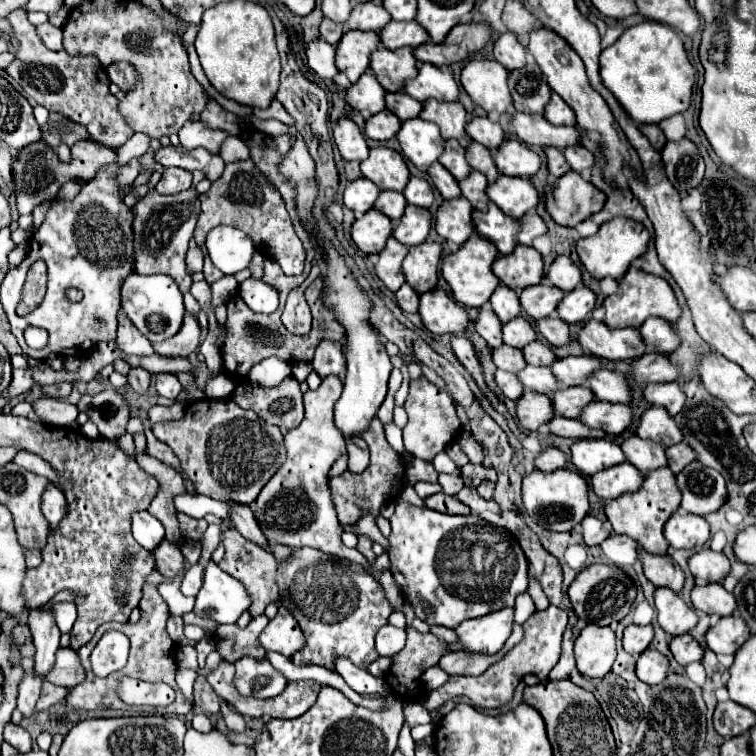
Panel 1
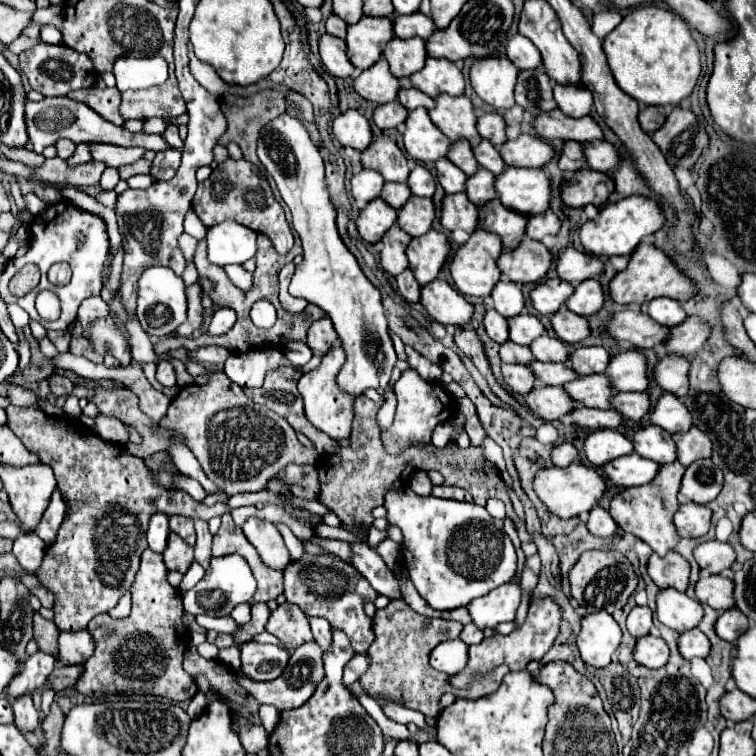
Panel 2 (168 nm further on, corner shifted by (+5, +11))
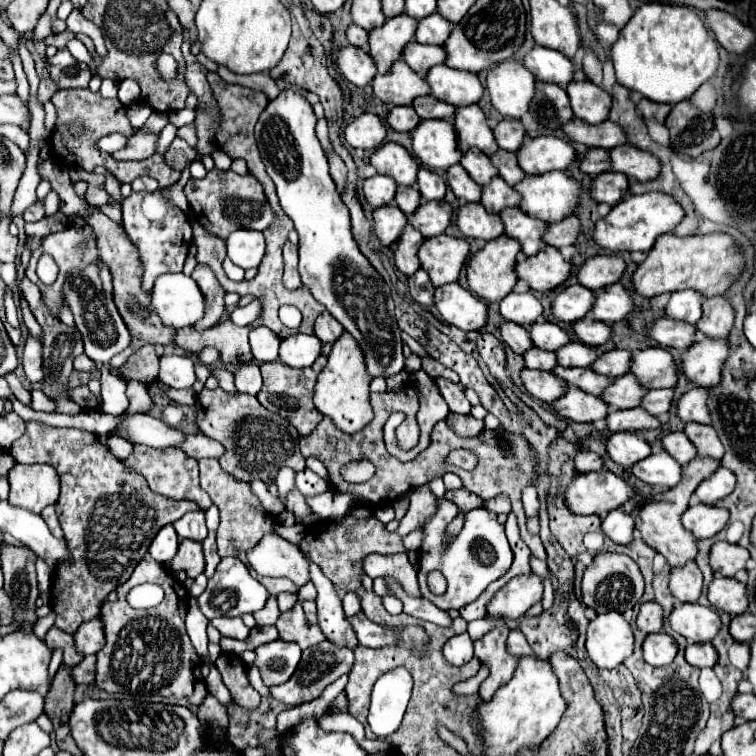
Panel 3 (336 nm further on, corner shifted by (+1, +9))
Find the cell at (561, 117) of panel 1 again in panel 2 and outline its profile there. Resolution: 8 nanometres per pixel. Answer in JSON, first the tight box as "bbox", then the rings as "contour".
{"bbox":[554,85,592,117],"contour":[[[554,85],[554,99],[558,109],[570,117],[584,117],[592,109],[592,93],[586,87]]]}

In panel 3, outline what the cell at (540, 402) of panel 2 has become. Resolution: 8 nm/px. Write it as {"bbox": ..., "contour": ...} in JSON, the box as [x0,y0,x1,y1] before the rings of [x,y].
{"bbox":[552,387,610,423],"contour":[[[570,387],[564,397],[552,403],[552,407],[560,417],[566,417],[568,421],[578,421],[578,423],[592,423],[598,419],[606,419],[610,409],[604,399],[584,393],[578,387]]]}

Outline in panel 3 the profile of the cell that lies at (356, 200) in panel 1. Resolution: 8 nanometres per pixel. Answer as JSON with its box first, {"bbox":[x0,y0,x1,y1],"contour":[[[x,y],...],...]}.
{"bbox":[364,175,398,209],"contour":[[[376,175],[364,181],[364,197],[372,209],[390,205],[394,201],[398,185],[388,175]]]}

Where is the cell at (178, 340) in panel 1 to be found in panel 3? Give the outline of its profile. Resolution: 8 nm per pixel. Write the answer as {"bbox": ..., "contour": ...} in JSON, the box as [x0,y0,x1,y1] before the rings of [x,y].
{"bbox":[192,263,226,331],"contour":[[[202,263],[196,265],[196,269],[192,273],[192,279],[200,285],[200,289],[206,297],[206,315],[204,315],[204,319],[200,319],[194,325],[198,331],[202,331],[202,329],[208,329],[208,327],[212,327],[220,321],[220,317],[224,313],[224,295],[226,295],[226,291],[220,287],[214,271],[210,271],[210,267],[206,267]]]}

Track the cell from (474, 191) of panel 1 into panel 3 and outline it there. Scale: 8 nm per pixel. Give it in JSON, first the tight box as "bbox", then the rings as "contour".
{"bbox":[480,177,520,213],"contour":[[[494,177],[492,183],[484,187],[480,203],[488,213],[500,213],[506,207],[516,207],[520,203],[520,197],[518,191],[514,191],[502,177]]]}

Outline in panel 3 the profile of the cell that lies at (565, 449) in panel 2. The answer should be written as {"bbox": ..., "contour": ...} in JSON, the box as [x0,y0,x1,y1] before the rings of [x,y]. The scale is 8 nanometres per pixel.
{"bbox":[574,449,604,473],"contour":[[[582,449],[576,457],[574,457],[574,463],[576,463],[576,469],[580,471],[580,473],[590,473],[590,471],[600,471],[602,467],[604,467],[604,461],[596,455],[596,453],[592,453],[592,451],[586,451],[586,449]]]}

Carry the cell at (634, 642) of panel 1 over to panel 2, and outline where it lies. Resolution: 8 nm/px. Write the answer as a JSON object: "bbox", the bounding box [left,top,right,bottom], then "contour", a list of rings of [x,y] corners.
{"bbox":[626,607,652,639],"contour":[[[634,607],[628,613],[626,629],[636,639],[642,637],[642,635],[648,635],[650,629],[652,629],[652,611],[650,611],[650,607]]]}

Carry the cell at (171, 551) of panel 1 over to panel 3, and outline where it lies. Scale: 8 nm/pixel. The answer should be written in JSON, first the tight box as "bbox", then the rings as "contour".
{"bbox":[168,539,204,579],"contour":[[[182,539],[176,557],[168,563],[172,571],[186,571],[188,577],[196,579],[204,571],[204,553],[202,553],[202,543]]]}

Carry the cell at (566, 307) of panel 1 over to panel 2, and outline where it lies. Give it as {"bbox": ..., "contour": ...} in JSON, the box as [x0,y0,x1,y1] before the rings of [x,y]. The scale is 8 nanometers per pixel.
{"bbox":[564,279,604,317],"contour":[[[586,279],[574,287],[574,293],[566,299],[564,307],[574,311],[576,315],[588,317],[594,315],[602,307],[602,303],[604,303],[604,291],[598,279]]]}

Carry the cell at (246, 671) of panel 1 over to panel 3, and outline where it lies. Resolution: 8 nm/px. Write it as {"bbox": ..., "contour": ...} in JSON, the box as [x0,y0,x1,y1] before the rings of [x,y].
{"bbox":[254,639,300,685],"contour":[[[276,639],[272,643],[264,643],[256,649],[254,665],[260,669],[264,685],[280,685],[286,683],[300,663],[300,647],[296,643],[286,643]]]}

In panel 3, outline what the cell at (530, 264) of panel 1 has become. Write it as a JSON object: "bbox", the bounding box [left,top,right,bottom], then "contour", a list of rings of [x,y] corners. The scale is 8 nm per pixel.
{"bbox":[516,245,572,291],"contour":[[[548,245],[538,255],[520,259],[516,273],[520,279],[528,281],[534,291],[554,291],[572,275],[572,261],[562,259],[560,251]]]}

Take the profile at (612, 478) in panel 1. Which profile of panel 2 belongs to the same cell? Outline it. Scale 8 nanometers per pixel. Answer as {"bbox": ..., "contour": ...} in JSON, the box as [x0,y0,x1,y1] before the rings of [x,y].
{"bbox":[602,453,660,487],"contour":[[[638,453],[618,457],[606,465],[602,465],[602,471],[606,479],[616,487],[638,487],[646,485],[656,477],[656,471],[660,469],[658,463],[640,457]]]}

